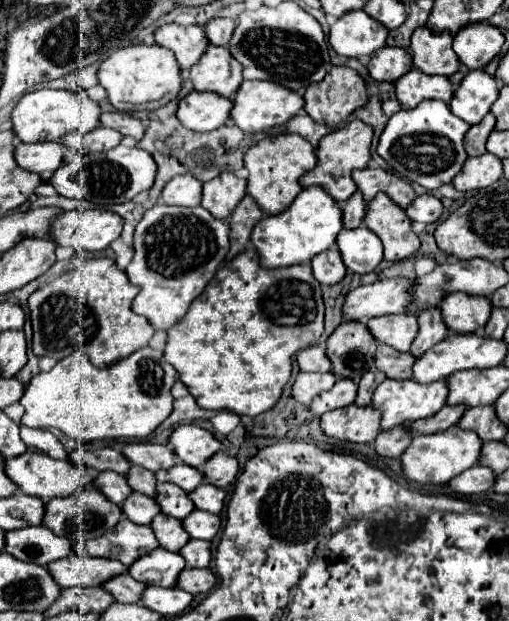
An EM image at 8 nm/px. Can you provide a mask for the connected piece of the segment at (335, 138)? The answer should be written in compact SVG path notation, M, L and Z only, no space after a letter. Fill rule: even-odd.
M351 121L345 127L329 133L327 137L323 137L319 141L317 167L311 169L309 173L305 173L299 183L303 187L323 185L327 189L327 193L331 197L335 197L335 201L339 201L339 203L347 201L357 191L357 187L355 187L353 179L351 179L351 171L367 167L367 163L371 159L371 139L373 139L373 129L369 125L365 125L363 121Z

